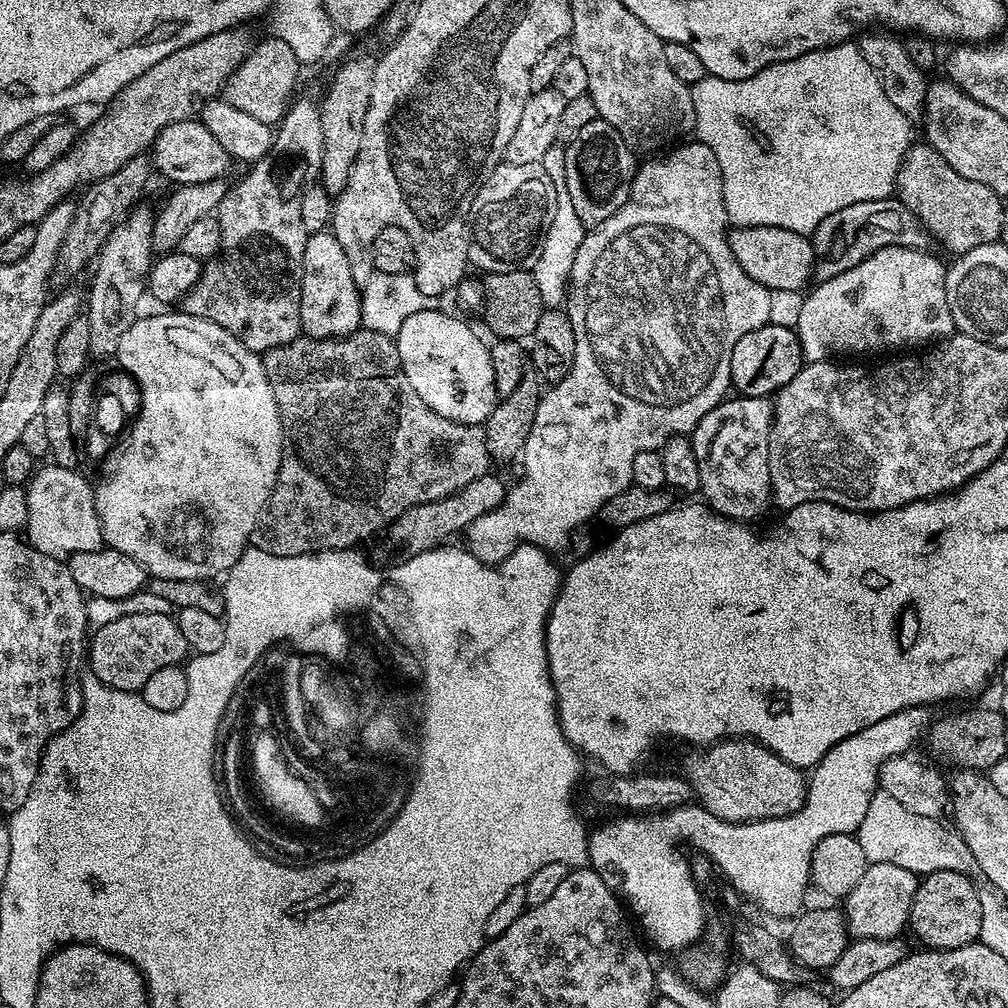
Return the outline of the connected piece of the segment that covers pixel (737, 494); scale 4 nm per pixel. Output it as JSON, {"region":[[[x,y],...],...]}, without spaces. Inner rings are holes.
{"region":[[[733,398],[710,409],[690,433],[698,458],[700,492],[707,507],[728,520],[756,522],[773,503],[770,482],[770,434],[774,404],[768,398]]]}

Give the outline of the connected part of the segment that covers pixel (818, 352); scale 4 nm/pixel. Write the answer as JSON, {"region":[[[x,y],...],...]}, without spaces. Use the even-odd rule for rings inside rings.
{"region":[[[888,247],[880,249],[852,269],[846,270],[836,277],[830,277],[828,281],[817,283],[815,287],[804,296],[802,314],[798,314],[798,322],[795,326],[797,334],[800,335],[800,345],[804,351],[805,361],[815,362],[817,360],[832,360],[833,358],[856,358],[852,356],[860,356],[863,352],[884,352],[887,348],[904,348],[900,350],[908,350],[911,349],[908,348],[911,344],[924,344],[927,340],[936,340],[932,342],[940,342],[953,335],[953,333],[956,332],[956,323],[954,322],[954,314],[950,314],[950,306],[946,298],[946,282],[944,281],[946,268],[943,263],[940,265],[934,257],[927,256],[928,254],[927,251],[912,248]]]}

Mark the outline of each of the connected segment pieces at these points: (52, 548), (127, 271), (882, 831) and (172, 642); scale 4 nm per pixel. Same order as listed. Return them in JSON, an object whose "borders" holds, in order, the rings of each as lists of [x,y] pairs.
{"borders":[[[[51,462],[40,467],[35,469],[26,485],[28,543],[42,550],[42,554],[57,558],[67,558],[82,550],[98,550],[104,544],[104,529],[100,527],[96,497],[90,480],[88,484],[87,478],[79,476],[76,468],[63,468]]],[[[132,214],[123,222],[116,225],[116,228],[106,238],[102,246],[100,255],[94,261],[96,273],[92,276],[92,289],[86,292],[86,315],[90,322],[90,350],[92,356],[115,357],[118,350],[118,342],[122,342],[122,334],[130,330],[130,326],[138,319],[136,307],[140,304],[140,299],[145,299],[148,286],[148,272],[152,268],[154,253],[152,250],[152,222],[153,217],[136,216]]],[[[877,790],[872,793],[866,818],[862,818],[860,823],[858,839],[866,858],[873,864],[890,862],[917,874],[954,870],[973,877],[976,867],[970,854],[970,846],[966,846],[959,832],[940,823],[944,822],[906,810],[902,802],[890,798],[890,794],[883,790]]],[[[133,610],[122,618],[106,620],[102,627],[91,633],[86,660],[91,675],[106,682],[106,686],[123,692],[139,693],[146,686],[146,678],[150,678],[150,674],[162,670],[162,666],[180,664],[189,652],[186,638],[182,638],[182,630],[178,630],[171,615]]]]}

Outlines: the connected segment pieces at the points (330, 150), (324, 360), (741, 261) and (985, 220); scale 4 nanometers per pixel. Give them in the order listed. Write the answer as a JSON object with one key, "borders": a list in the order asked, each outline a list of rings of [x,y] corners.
{"borders":[[[[356,56],[348,60],[332,78],[324,100],[319,101],[322,122],[322,166],[319,183],[329,196],[335,198],[348,186],[348,179],[356,161],[358,150],[362,150],[362,130],[366,122],[366,110],[370,106],[370,90],[374,86],[376,60],[368,56]]],[[[357,330],[343,338],[330,340],[313,340],[311,338],[297,338],[288,344],[272,348],[263,353],[264,373],[272,387],[274,402],[278,406],[280,425],[284,435],[280,469],[276,475],[276,485],[272,488],[272,497],[268,500],[268,507],[258,525],[252,531],[251,547],[266,550],[266,554],[275,556],[304,556],[307,552],[323,552],[325,550],[352,550],[363,542],[367,536],[375,532],[383,533],[406,510],[419,504],[441,500],[453,496],[458,490],[470,486],[478,478],[489,475],[490,457],[483,427],[475,424],[459,424],[450,418],[442,418],[422,398],[418,398],[418,390],[410,386],[410,378],[406,378],[406,370],[402,370],[402,362],[398,358],[398,350],[393,337],[367,330]]],[[[772,226],[733,227],[728,233],[728,245],[738,266],[742,266],[742,270],[746,270],[746,274],[754,278],[754,282],[758,282],[769,292],[774,290],[800,292],[807,289],[808,280],[810,282],[813,279],[813,269],[818,255],[813,248],[813,241],[807,235]]],[[[913,143],[908,153],[904,155],[904,161],[900,164],[900,173],[896,175],[895,191],[898,193],[899,201],[920,220],[922,228],[925,229],[929,237],[935,243],[937,240],[938,243],[945,244],[952,251],[952,254],[963,254],[978,246],[995,244],[1000,239],[1002,214],[1006,210],[1005,205],[1000,205],[1003,204],[1001,196],[980,182],[970,181],[968,178],[962,177],[928,143]]]]}

